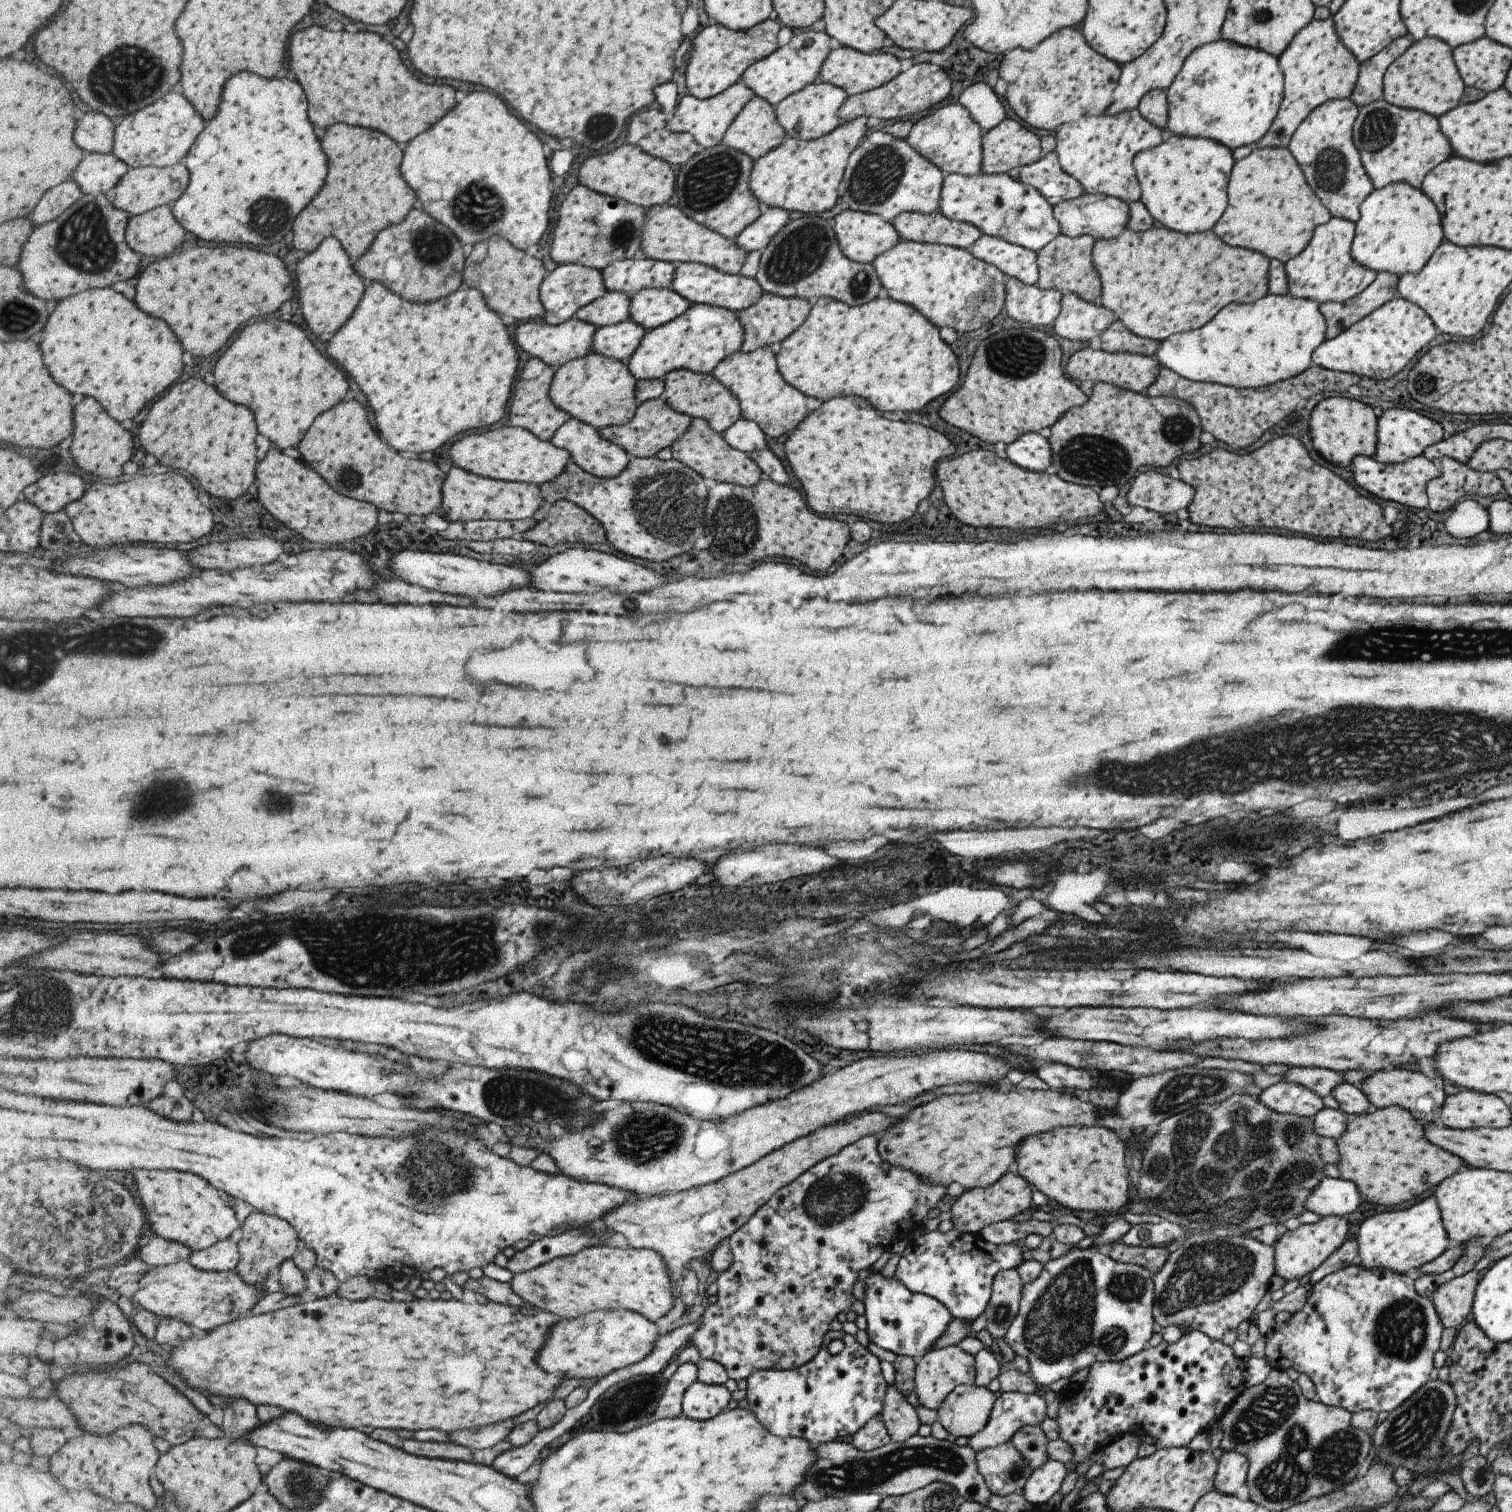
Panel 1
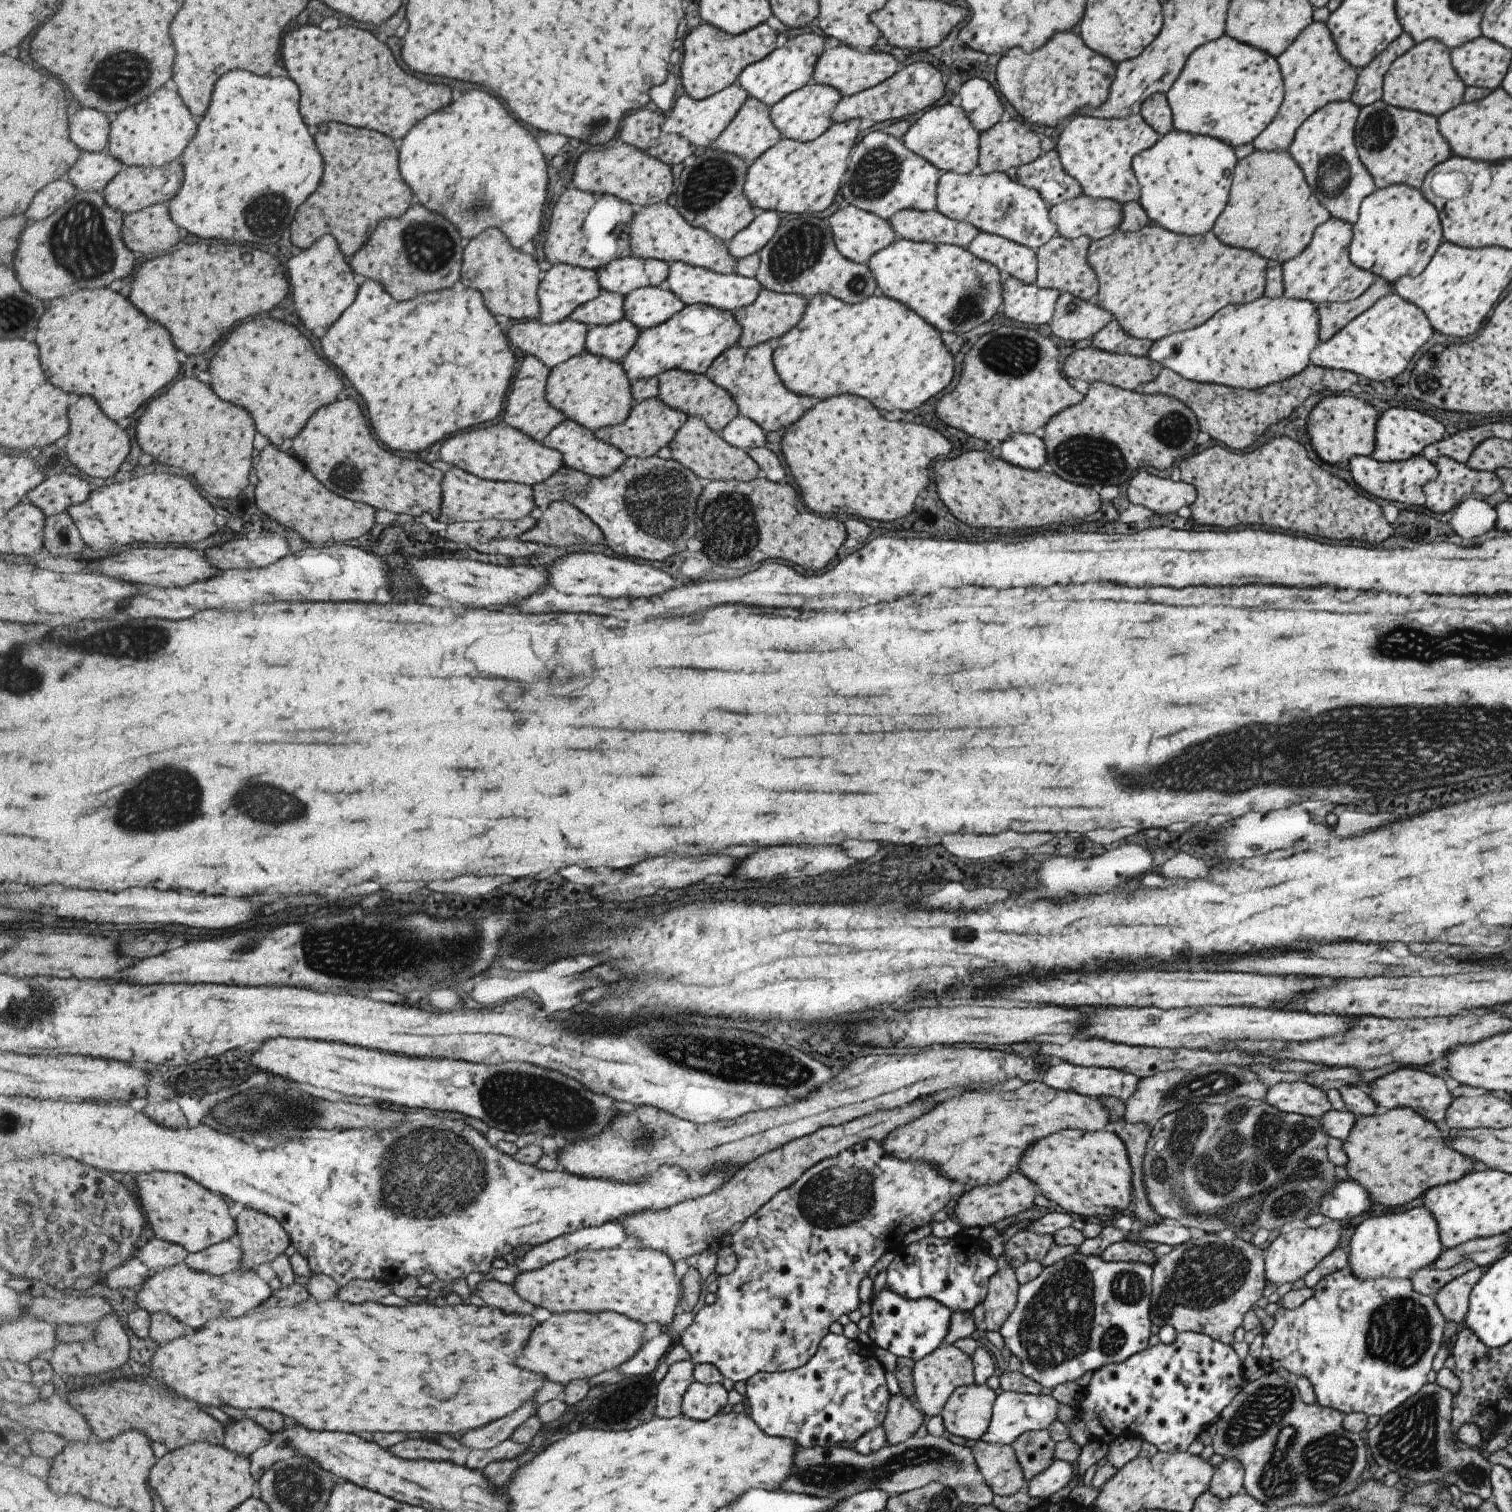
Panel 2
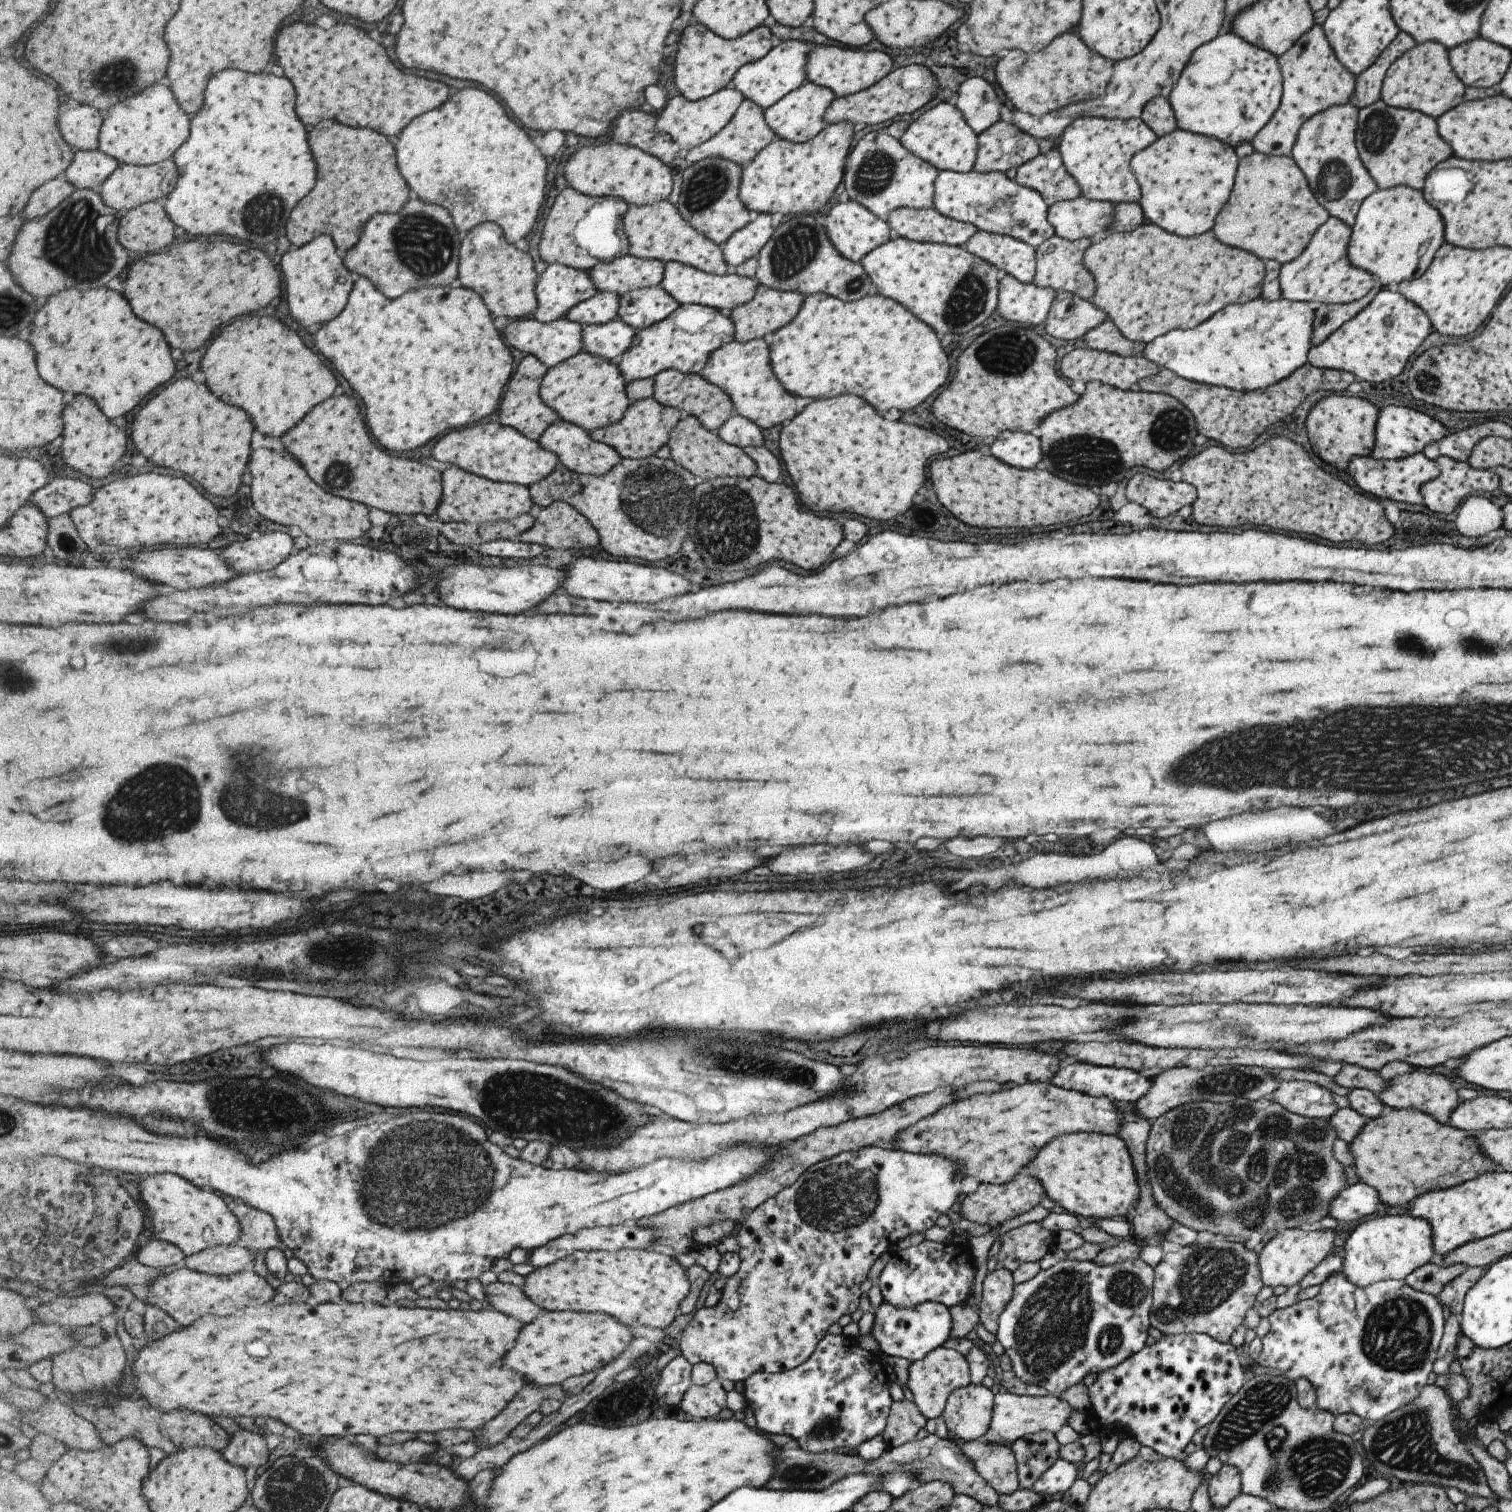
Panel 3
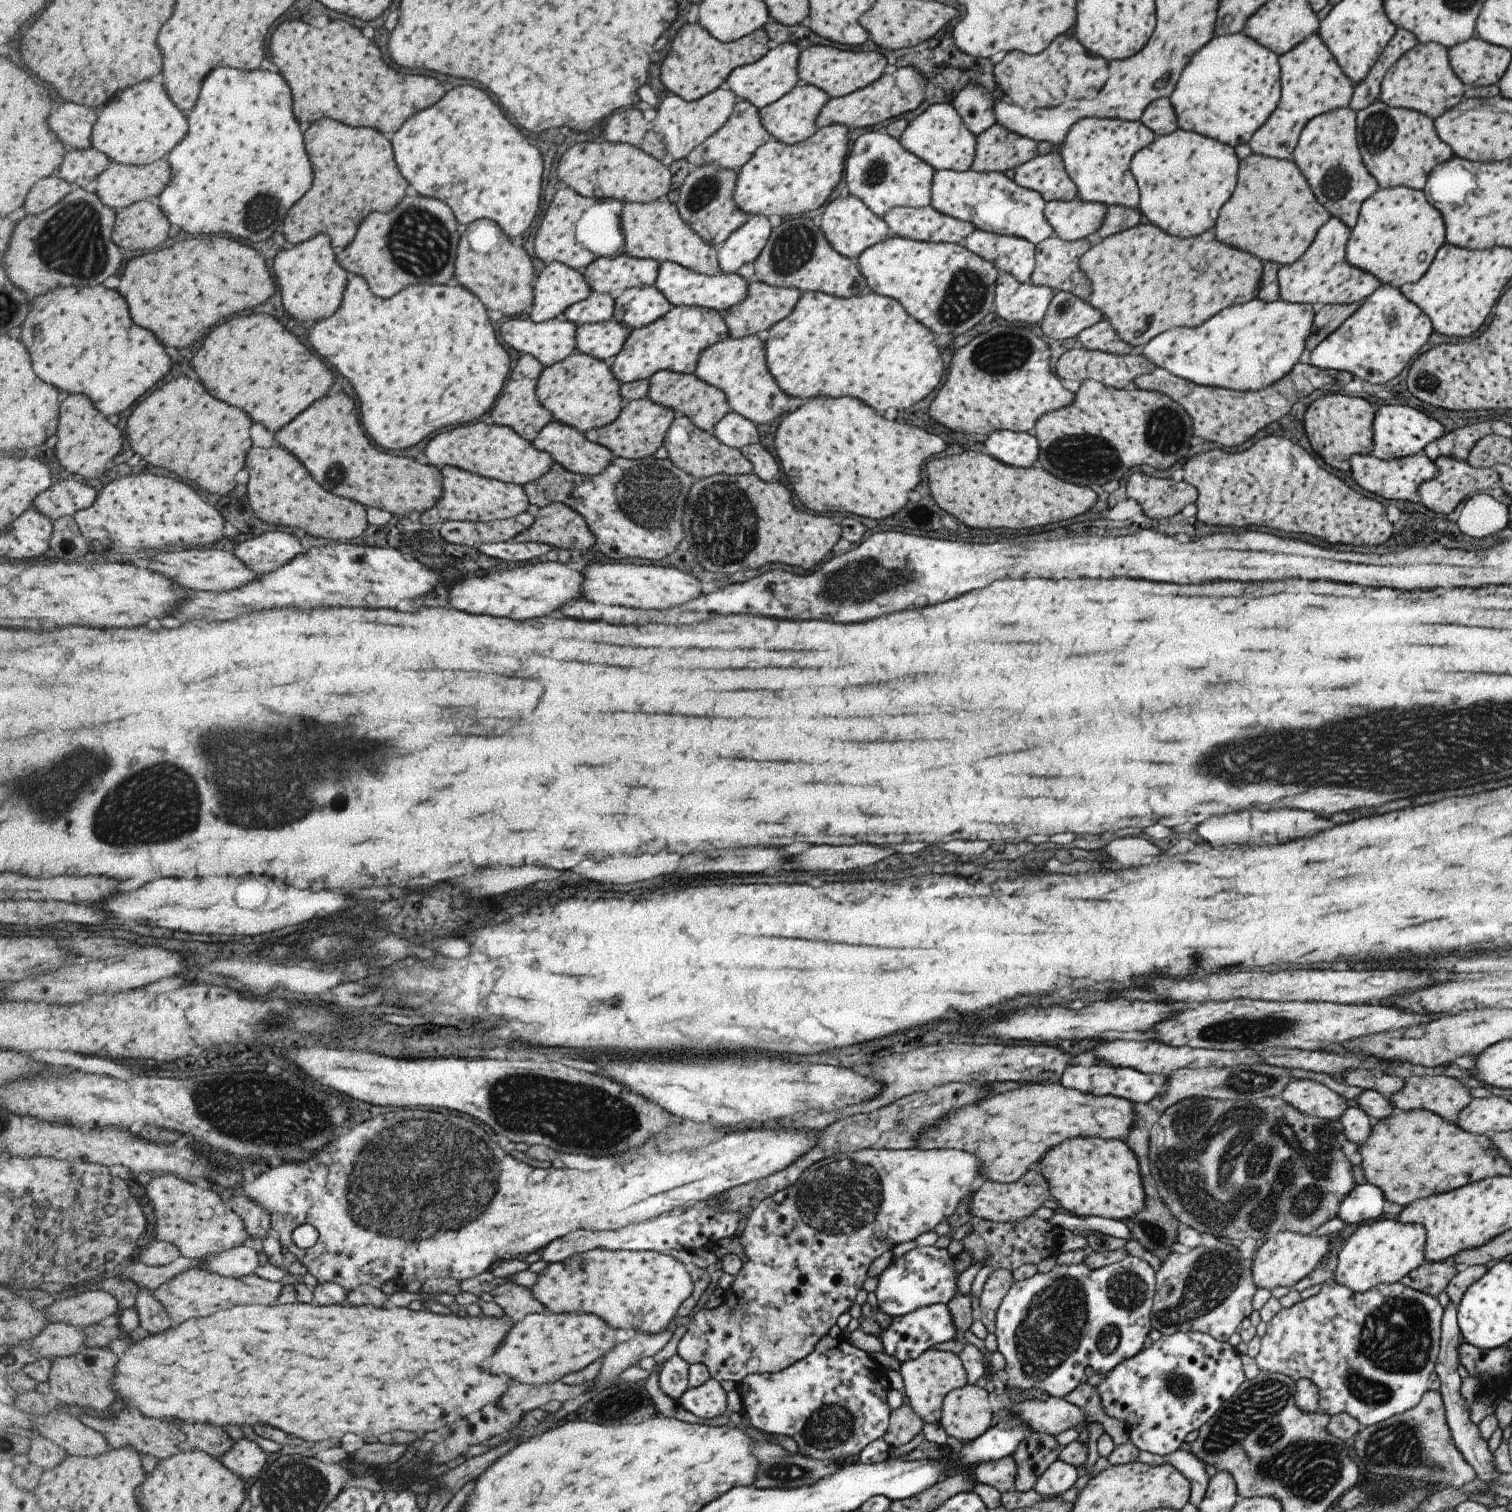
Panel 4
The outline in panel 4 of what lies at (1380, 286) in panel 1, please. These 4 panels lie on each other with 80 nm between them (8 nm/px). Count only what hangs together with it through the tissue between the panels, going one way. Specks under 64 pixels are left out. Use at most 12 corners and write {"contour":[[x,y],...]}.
{"contour":[[1361,302],[1326,304],[1314,313],[1305,352],[1331,334]]}

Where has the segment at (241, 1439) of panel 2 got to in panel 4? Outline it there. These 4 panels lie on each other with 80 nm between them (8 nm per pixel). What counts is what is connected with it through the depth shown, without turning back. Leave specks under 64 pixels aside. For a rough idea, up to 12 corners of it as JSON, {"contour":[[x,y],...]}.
{"contour":[[243,1438],[222,1456],[249,1481],[272,1460],[257,1442]]}

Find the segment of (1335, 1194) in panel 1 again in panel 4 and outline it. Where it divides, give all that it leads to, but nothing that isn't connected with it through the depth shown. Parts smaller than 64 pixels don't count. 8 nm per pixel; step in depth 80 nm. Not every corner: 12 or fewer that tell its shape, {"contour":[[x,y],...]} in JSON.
{"contour":[[1355,1185],[1341,1200],[1336,1218],[1345,1224],[1380,1218],[1377,1186]]}

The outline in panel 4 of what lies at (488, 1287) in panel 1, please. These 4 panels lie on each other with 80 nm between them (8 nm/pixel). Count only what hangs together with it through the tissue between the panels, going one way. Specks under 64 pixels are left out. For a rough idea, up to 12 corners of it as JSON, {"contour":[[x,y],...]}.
{"contour":[[507,1282],[491,1293],[515,1324],[549,1313],[529,1287]]}

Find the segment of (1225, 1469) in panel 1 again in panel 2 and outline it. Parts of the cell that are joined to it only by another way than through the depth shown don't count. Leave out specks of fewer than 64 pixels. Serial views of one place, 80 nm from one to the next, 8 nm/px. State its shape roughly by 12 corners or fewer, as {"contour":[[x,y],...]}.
{"contour":[[1227,1458],[1214,1468],[1207,1491],[1219,1500],[1238,1494],[1243,1466]]}

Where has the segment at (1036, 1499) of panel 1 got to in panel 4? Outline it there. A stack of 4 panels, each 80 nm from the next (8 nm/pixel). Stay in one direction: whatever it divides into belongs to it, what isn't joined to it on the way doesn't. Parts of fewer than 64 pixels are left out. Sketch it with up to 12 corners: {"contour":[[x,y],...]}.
{"contour":[[1058,1458],[1032,1489],[1059,1497],[1075,1484],[1075,1467]]}

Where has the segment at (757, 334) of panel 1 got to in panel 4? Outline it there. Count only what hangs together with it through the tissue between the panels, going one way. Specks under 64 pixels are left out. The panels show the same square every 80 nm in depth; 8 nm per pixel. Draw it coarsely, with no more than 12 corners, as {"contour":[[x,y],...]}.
{"contour":[[749,284],[724,313],[730,336],[769,330],[794,310],[801,292]]}

